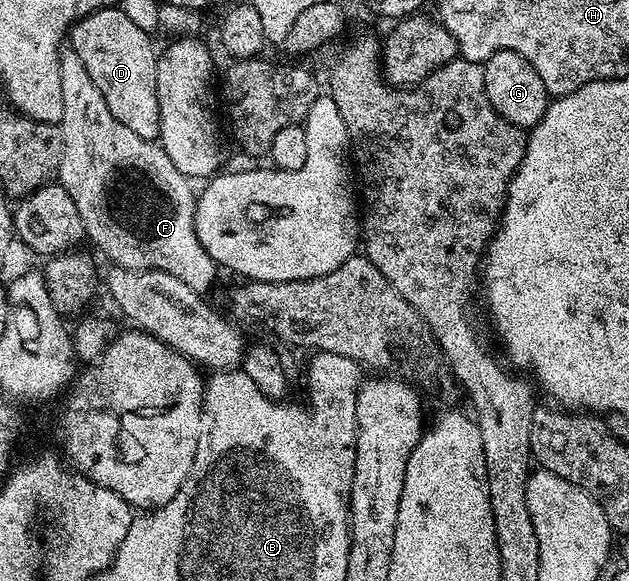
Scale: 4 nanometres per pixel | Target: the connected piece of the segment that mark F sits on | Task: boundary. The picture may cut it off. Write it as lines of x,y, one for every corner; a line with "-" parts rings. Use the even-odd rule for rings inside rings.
61,49
58,76
62,80
58,125
64,145
58,182
70,192
70,200
74,200
78,216
82,216
87,241
92,241
109,258
109,263
127,270
170,272
170,276
178,276
182,284
190,284
194,292
207,295
216,282
218,267
196,235
198,194
195,189
192,191
193,183
174,168
174,160
166,156
159,141
142,140
142,136
130,132
126,124
118,124
118,120
110,116
106,100
102,100
102,92
98,92
94,80
90,80
90,72
86,72
78,52

